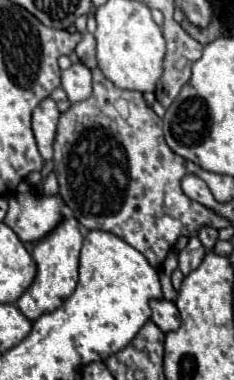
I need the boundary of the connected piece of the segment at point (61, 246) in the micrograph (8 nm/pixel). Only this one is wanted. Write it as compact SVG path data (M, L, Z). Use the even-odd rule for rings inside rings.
M64 218L58 228L54 228L46 238L42 238L34 246L32 256L38 266L38 274L36 274L36 280L32 282L32 286L16 302L18 310L28 320L34 322L38 316L56 310L74 292L74 288L78 284L78 256L80 256L82 240L84 238L78 230L78 222L74 218Z

